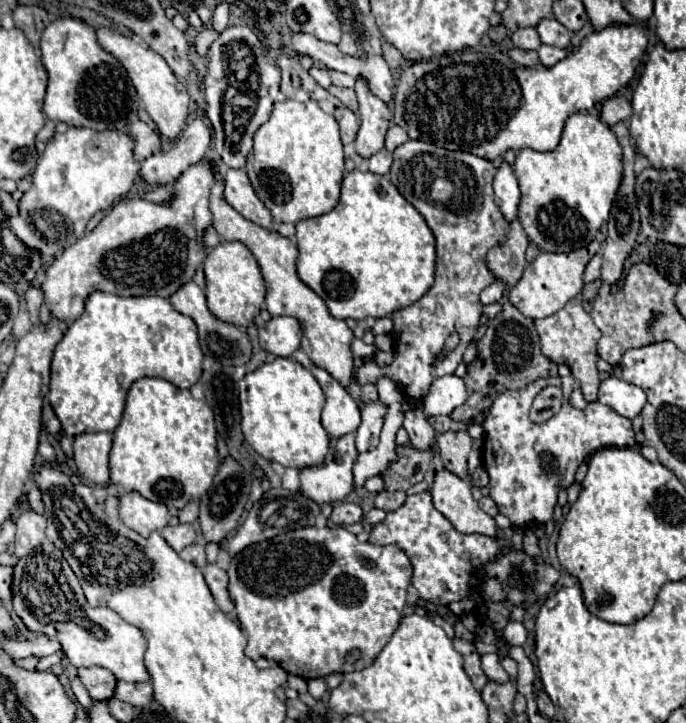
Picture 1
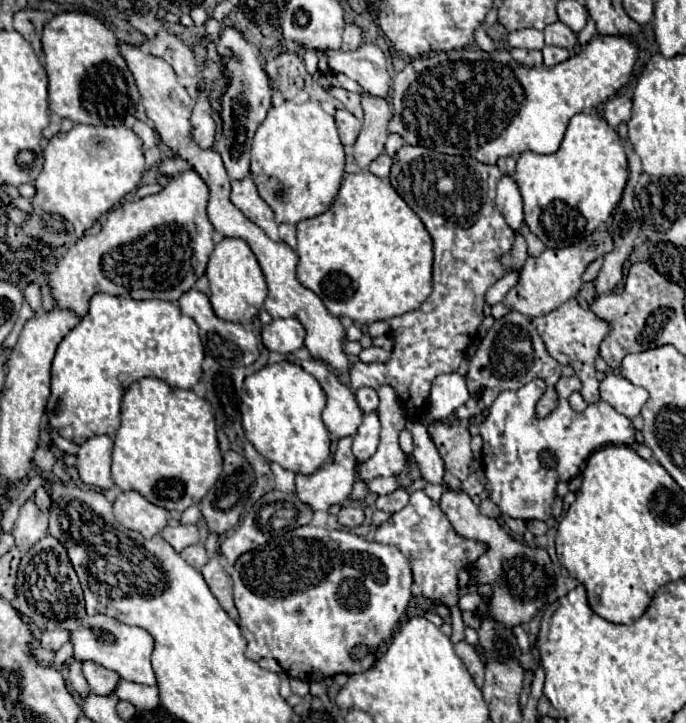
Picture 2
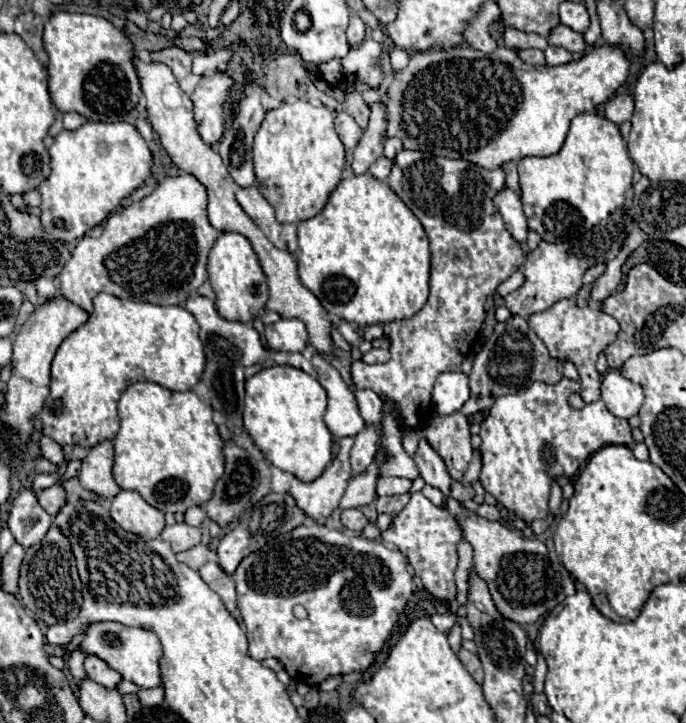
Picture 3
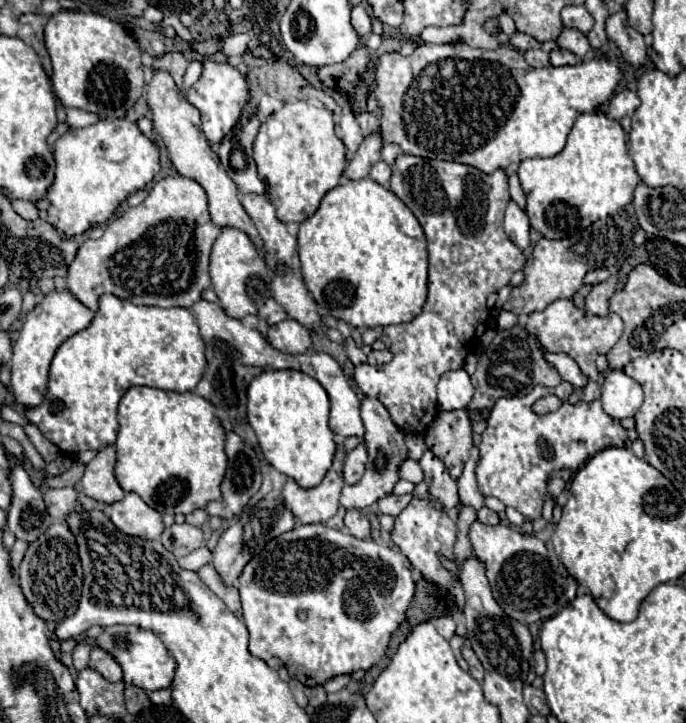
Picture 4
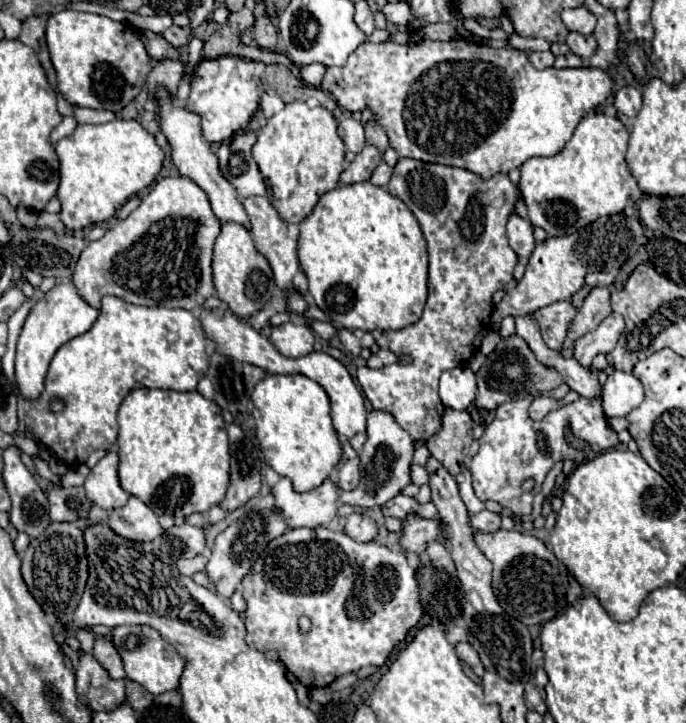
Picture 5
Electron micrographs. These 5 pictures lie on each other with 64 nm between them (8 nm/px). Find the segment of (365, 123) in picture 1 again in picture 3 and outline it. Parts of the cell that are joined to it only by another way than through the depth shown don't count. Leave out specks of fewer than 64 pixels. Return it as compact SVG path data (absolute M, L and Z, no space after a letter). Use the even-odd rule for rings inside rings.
M376 104L370 108L370 124L358 142L354 150L354 160L350 164L356 176L366 174L368 168L382 156L384 142L386 142L386 116L384 108Z

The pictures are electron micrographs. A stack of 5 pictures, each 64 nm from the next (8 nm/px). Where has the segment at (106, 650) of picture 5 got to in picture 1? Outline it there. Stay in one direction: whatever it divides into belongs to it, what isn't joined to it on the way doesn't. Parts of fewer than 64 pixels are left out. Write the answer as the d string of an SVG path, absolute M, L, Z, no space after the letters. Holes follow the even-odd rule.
M80 668L78 670L80 680L84 682L86 690L90 692L92 700L110 700L116 688L116 676L112 672L108 672L106 668Z

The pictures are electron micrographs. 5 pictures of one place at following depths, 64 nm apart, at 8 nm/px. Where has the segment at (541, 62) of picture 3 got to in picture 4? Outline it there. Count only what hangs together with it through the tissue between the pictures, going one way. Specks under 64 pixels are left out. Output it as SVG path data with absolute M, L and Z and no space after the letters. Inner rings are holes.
M528 50L528 52L524 52L524 58L526 58L526 62L532 68L546 68L546 66L550 66L550 54L544 52L544 50Z

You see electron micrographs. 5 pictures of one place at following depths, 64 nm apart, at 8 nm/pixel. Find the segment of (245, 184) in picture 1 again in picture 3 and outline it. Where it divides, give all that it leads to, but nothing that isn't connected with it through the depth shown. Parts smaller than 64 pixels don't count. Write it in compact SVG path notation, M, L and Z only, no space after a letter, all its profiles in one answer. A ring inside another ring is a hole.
M238 188L236 200L242 210L250 216L250 220L264 232L264 236L278 248L288 250L288 242L282 240L282 224L274 218L274 208L266 202L266 198L256 188Z

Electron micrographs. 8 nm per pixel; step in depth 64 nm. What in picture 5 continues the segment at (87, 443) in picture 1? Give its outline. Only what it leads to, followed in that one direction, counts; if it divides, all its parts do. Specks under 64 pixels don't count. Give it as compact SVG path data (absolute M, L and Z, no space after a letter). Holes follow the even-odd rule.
M112 448L92 470L88 480L84 482L86 496L104 510L122 508L130 494L120 486L118 480L118 452Z

